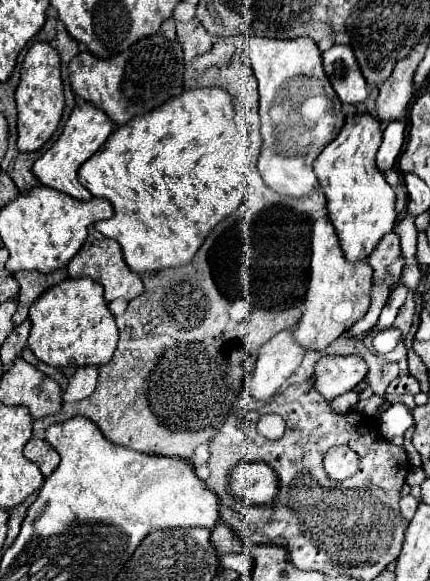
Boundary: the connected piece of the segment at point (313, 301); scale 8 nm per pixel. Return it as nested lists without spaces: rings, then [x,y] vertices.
[[[329,217],[317,219],[313,223],[311,235],[311,277],[305,295],[305,311],[297,325],[295,339],[307,349],[323,351],[331,341],[343,335],[355,321],[359,321],[367,313],[371,305],[371,273],[373,269],[367,261],[347,261]]]

